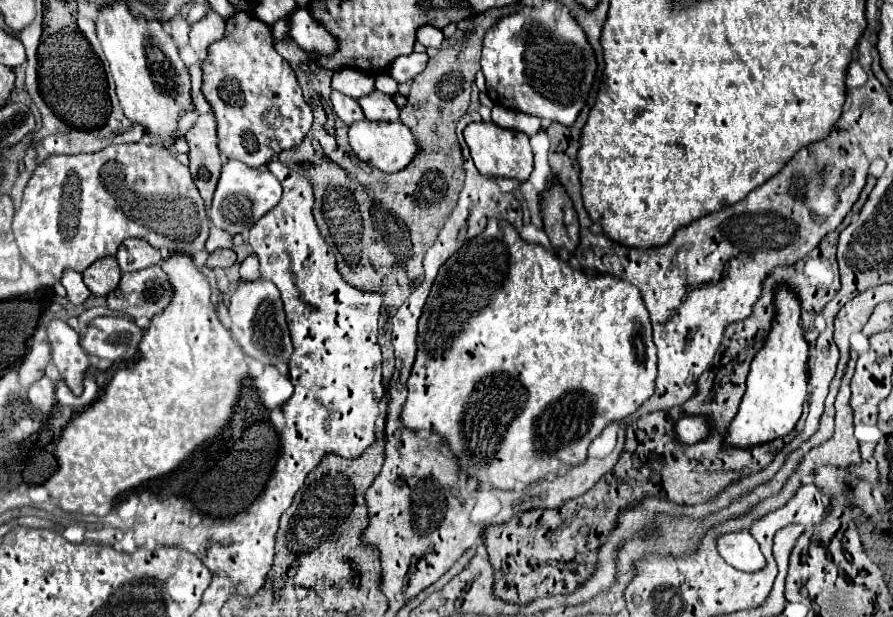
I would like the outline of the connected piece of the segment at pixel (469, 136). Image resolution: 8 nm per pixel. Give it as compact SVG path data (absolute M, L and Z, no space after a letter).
M472 122L464 128L464 140L482 176L516 178L518 182L526 182L528 176L532 174L532 146L524 132L508 130L494 122Z

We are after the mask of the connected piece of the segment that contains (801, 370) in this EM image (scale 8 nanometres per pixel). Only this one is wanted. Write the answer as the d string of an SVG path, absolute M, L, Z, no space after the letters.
M782 288L776 294L776 318L772 324L772 332L768 334L764 348L752 360L746 380L748 388L740 402L740 410L730 424L726 444L756 446L790 434L802 414L802 404L808 394L806 374L808 344L802 338L800 328L800 302L796 300L796 294Z

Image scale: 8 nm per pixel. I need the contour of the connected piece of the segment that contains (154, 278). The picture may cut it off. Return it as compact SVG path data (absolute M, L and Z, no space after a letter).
M156 264L146 270L122 274L118 288L106 296L106 306L116 314L126 312L132 320L152 320L164 312L172 300L172 294L174 290L168 274L160 264Z

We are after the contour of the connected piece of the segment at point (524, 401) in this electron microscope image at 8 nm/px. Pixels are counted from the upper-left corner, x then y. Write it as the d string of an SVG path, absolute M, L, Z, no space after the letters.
M490 218L484 232L468 240L438 272L432 292L426 300L418 326L418 354L408 378L408 398L402 410L402 422L414 430L430 430L446 436L454 456L462 460L462 472L476 476L480 482L488 482L496 488L510 490L518 480L530 484L554 474L564 464L580 464L586 460L590 442L614 420L622 420L636 412L654 392L656 380L656 346L652 342L652 324L644 306L640 290L616 276L594 274L588 276L582 268L574 268L558 254L546 250L540 244L530 244L520 238L516 228L508 220Z

